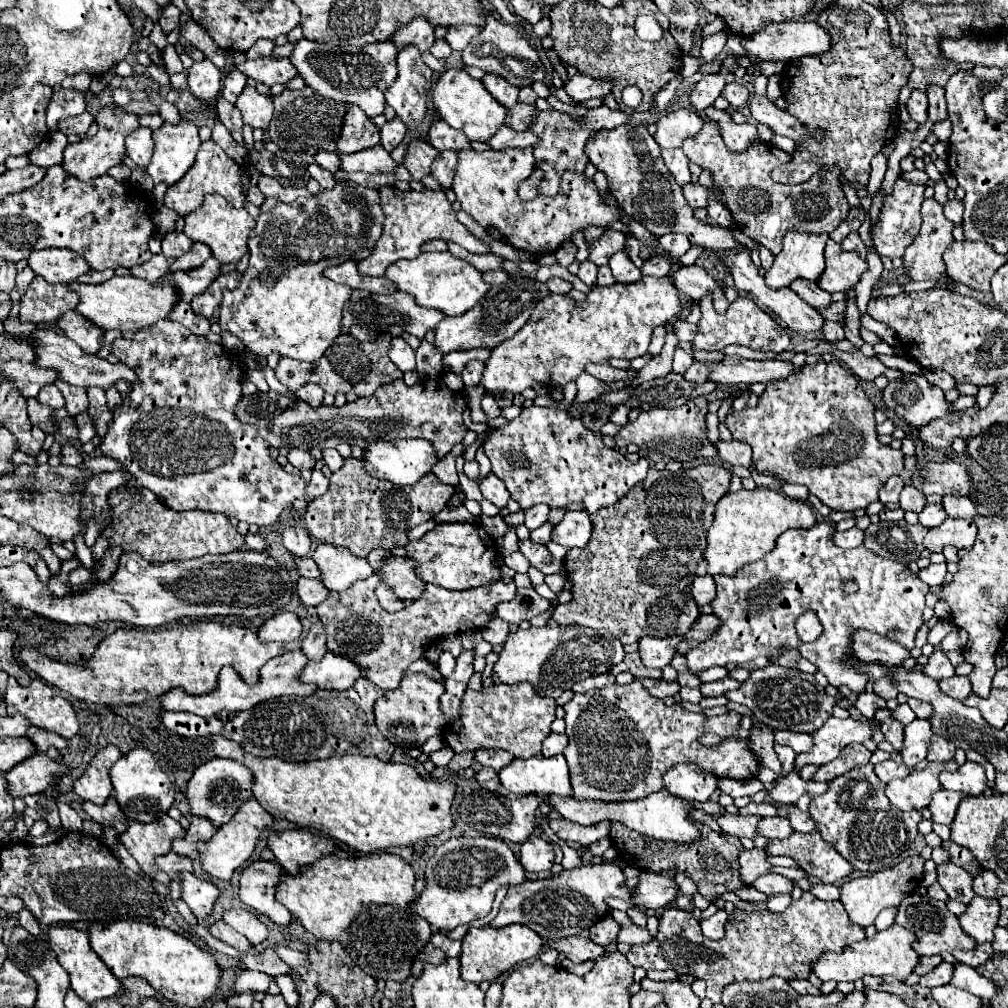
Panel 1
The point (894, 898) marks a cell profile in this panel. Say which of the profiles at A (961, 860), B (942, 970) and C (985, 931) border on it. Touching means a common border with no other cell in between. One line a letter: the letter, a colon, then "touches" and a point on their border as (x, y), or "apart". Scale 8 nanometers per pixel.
A: apart
B: apart
C: apart

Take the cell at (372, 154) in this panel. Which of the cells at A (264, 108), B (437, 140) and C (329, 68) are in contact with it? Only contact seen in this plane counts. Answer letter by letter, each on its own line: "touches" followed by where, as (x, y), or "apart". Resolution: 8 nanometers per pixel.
A: apart
B: apart
C: apart

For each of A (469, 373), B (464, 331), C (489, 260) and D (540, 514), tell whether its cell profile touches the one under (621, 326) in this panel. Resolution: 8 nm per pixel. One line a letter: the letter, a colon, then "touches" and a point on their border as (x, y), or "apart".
A: touches (482, 372)
B: touches (523, 325)
C: apart
D: apart

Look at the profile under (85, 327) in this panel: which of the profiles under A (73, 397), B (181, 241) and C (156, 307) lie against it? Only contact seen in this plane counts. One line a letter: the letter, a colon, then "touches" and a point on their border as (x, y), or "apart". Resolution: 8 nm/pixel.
A: apart
B: apart
C: touches (88, 320)

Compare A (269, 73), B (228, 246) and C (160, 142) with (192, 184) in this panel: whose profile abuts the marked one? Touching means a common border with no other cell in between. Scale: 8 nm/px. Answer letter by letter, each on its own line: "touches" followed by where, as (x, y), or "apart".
A: apart
B: touches (217, 194)
C: touches (190, 168)

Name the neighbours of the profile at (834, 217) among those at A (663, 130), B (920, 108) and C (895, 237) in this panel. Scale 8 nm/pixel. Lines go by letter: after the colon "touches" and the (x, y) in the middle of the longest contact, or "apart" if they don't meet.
A: touches (693, 135)
B: apart
C: apart

